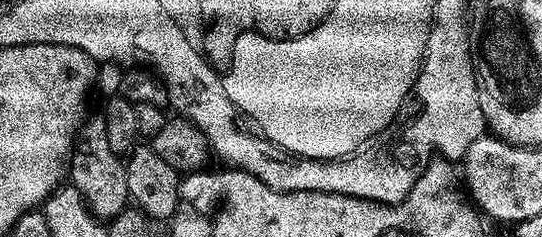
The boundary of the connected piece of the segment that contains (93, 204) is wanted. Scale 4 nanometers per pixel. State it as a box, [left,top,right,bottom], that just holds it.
[69,114,128,221]

